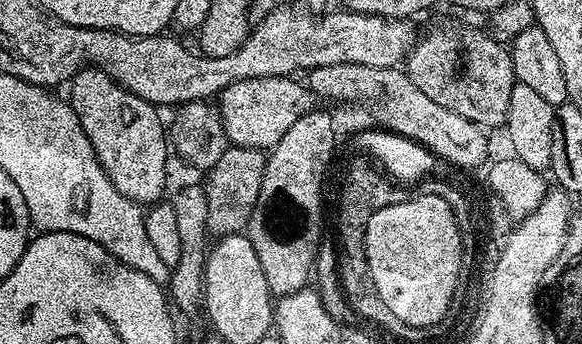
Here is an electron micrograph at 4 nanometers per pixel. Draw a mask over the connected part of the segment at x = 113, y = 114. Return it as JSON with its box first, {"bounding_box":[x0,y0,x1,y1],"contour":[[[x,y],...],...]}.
{"bounding_box":[69,67,169,205],"contour":[[[84,67],[83,70],[78,71],[69,80],[70,87],[71,107],[77,113],[81,121],[81,129],[85,137],[89,137],[99,164],[105,169],[109,181],[113,181],[115,188],[135,203],[150,205],[160,202],[167,191],[166,165],[169,158],[169,142],[165,123],[159,120],[159,115],[155,112],[158,111],[156,104],[129,93],[129,89],[125,89],[120,83],[115,83],[113,77],[109,77],[97,67]]]}

